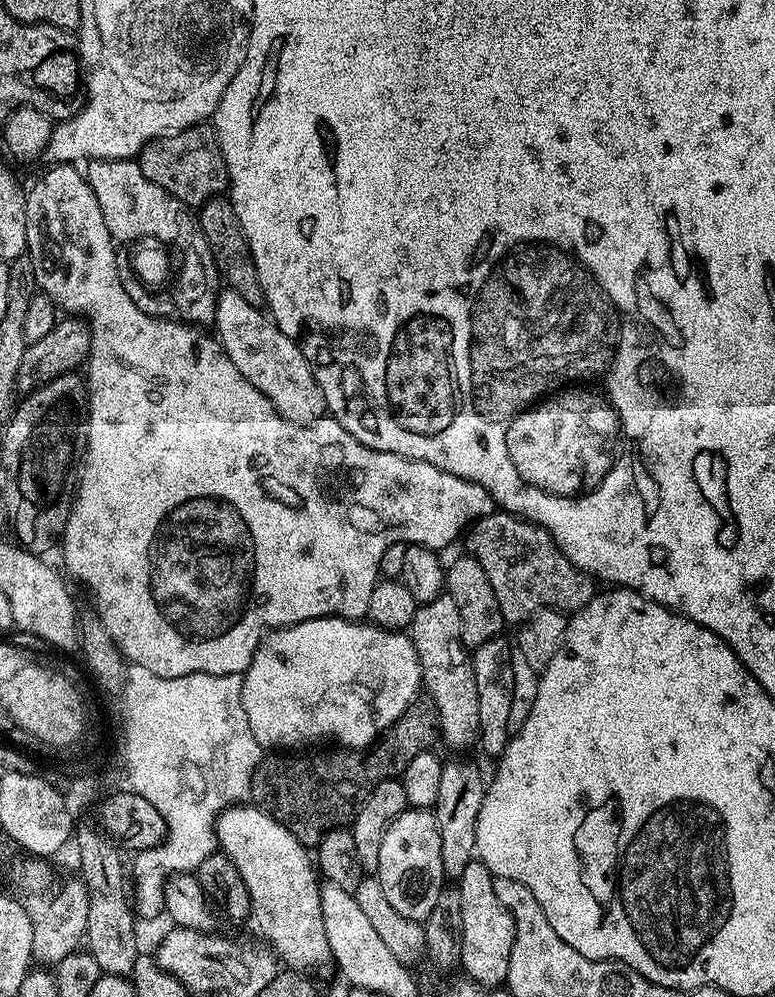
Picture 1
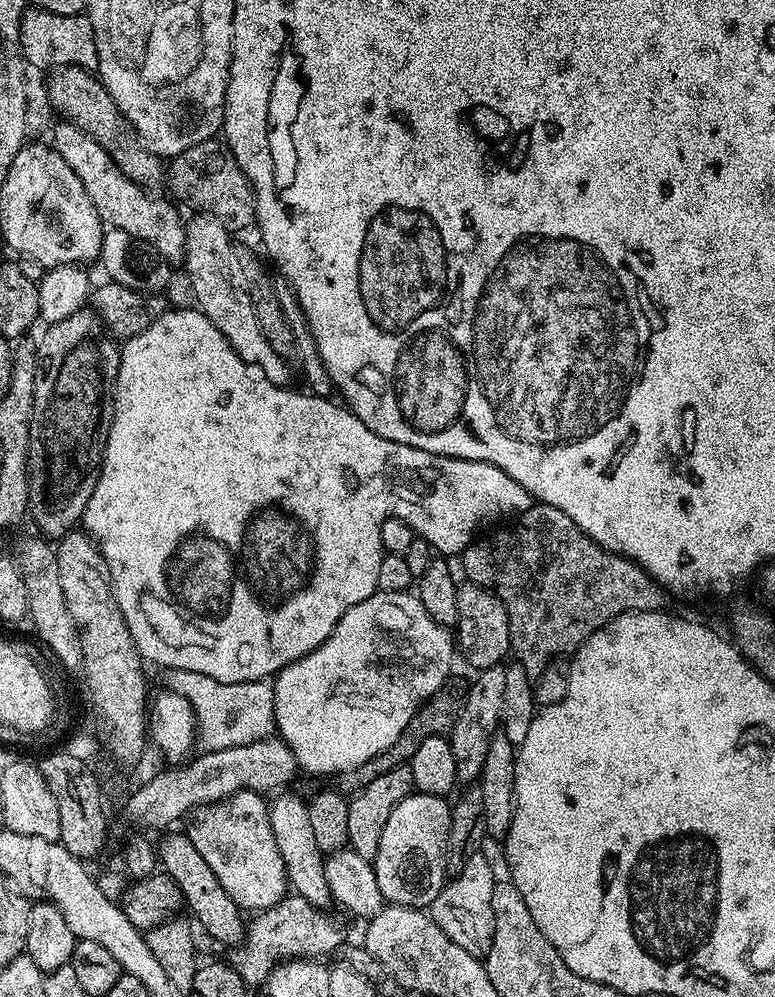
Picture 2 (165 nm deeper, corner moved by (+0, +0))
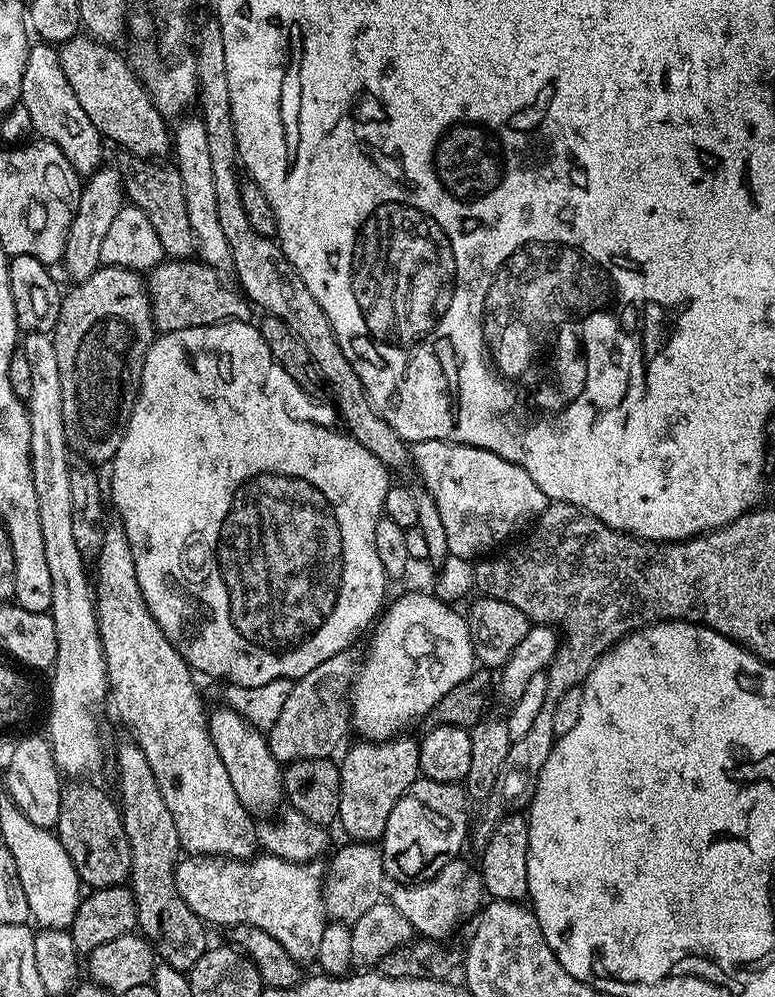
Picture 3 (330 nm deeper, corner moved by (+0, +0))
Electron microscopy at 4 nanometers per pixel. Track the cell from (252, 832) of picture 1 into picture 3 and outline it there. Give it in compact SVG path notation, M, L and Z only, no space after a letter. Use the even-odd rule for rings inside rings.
M119 526L105 527L101 548L94 552L94 558L96 621L108 671L110 704L116 707L121 722L132 735L129 737L139 746L142 754L146 754L146 762L150 762L150 770L154 770L154 778L158 778L158 790L162 790L166 807L170 814L174 814L174 826L178 826L181 849L194 856L234 860L247 860L257 855L253 813L247 812L242 802L238 802L238 794L234 794L234 785L230 783L230 774L226 774L226 766L222 766L222 758L218 756L218 750L210 738L209 713L204 712L200 692L192 681L192 669L188 667L182 654L174 650L166 634L162 634L158 622L154 622L154 614L150 614L146 606L146 598L142 598L138 574L134 574L134 554L130 550L130 542L124 529Z

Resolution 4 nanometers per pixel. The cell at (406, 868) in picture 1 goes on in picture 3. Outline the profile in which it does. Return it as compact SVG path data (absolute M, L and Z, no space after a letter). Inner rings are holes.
M415 780L386 821L382 841L385 877L396 880L392 882L415 884L434 878L451 860L457 859L468 836L468 807L468 794L460 784Z

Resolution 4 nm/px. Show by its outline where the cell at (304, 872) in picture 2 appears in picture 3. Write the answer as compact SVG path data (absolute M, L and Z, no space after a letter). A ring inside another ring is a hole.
M220 706L216 713L213 711L209 715L208 733L218 756L222 758L222 766L226 766L226 774L230 774L238 802L242 802L246 811L253 814L264 816L275 813L285 799L284 768L271 752L267 735L227 706Z

